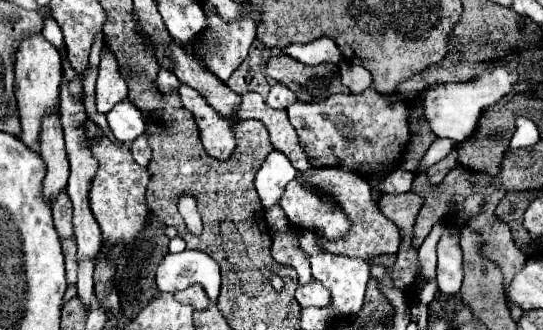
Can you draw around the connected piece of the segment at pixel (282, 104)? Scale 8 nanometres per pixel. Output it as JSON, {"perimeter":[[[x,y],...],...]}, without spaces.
{"perimeter":[[[276,83],[270,89],[270,95],[266,97],[266,105],[270,109],[288,109],[288,105],[292,105],[292,101],[296,101],[294,93],[286,85],[282,85],[282,83]]]}

